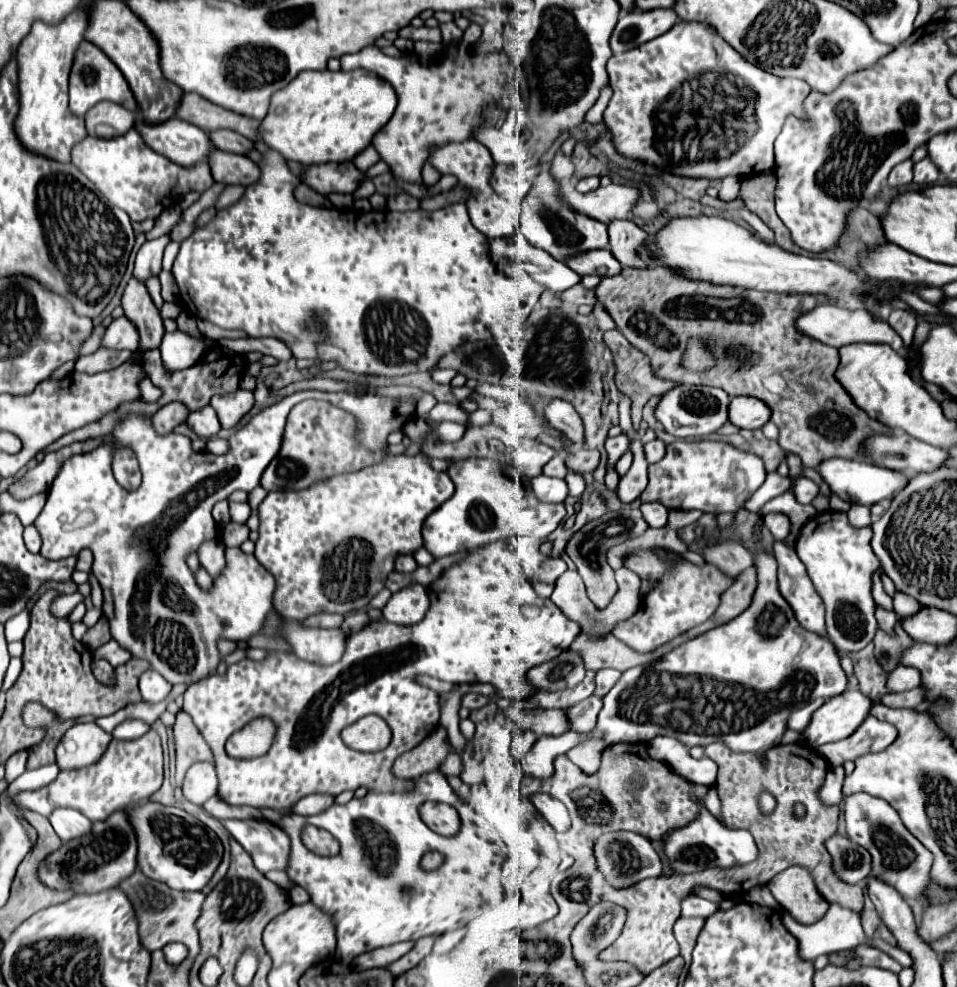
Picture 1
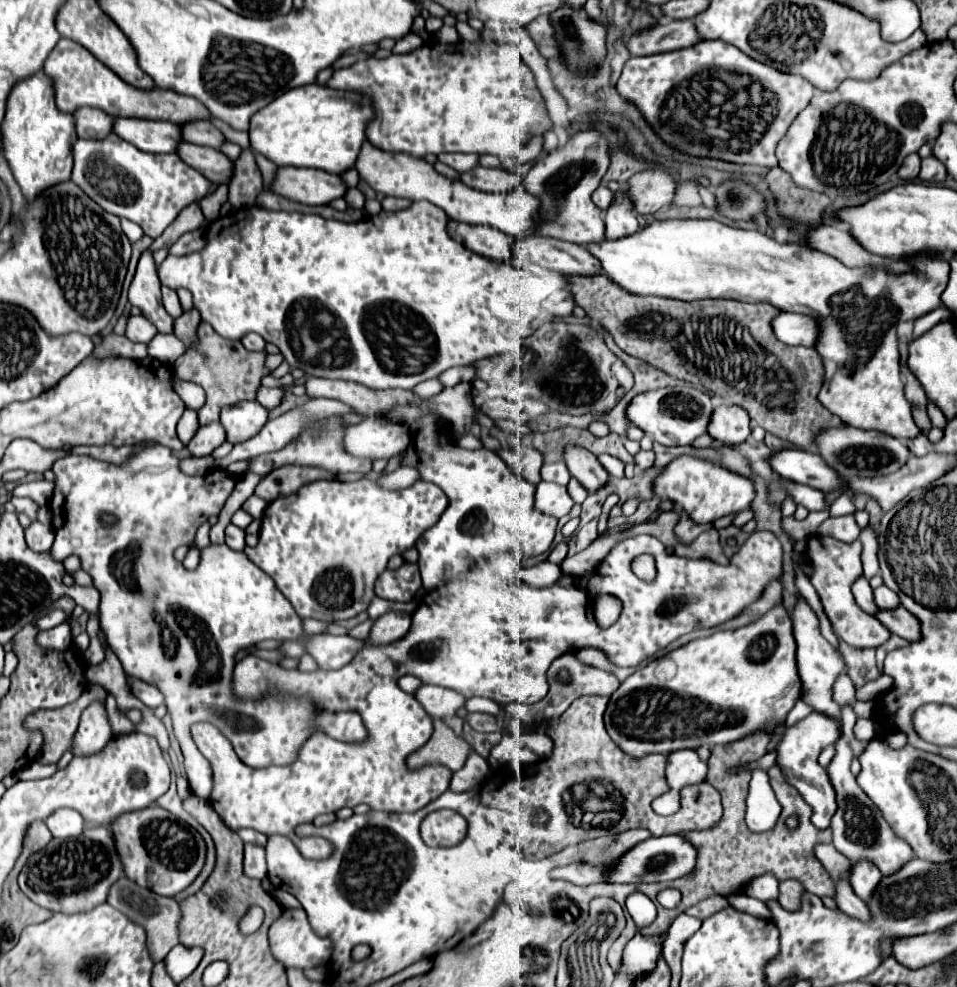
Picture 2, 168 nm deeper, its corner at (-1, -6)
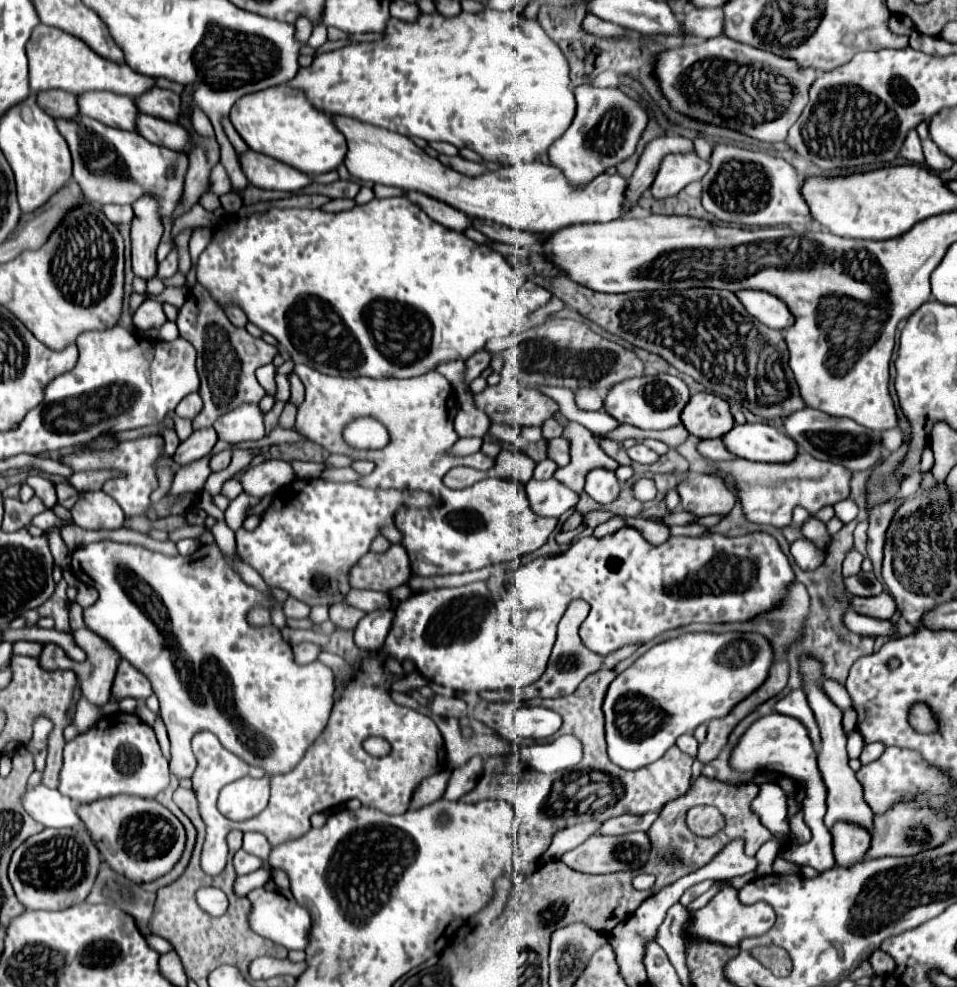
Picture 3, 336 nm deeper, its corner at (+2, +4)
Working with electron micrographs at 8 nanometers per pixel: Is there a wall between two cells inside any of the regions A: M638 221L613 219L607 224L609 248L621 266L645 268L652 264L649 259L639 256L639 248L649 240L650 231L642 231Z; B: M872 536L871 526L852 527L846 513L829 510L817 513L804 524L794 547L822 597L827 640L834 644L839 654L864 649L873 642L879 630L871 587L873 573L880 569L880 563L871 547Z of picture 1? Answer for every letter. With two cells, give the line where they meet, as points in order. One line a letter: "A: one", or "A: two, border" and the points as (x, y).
A: one
B: one

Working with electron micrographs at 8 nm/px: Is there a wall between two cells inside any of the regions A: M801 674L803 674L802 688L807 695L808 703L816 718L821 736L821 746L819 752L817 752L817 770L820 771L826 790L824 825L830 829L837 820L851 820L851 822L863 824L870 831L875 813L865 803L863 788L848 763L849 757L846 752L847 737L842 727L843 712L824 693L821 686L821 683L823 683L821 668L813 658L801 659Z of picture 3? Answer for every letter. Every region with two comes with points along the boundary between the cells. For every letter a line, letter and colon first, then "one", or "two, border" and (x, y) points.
A: one

